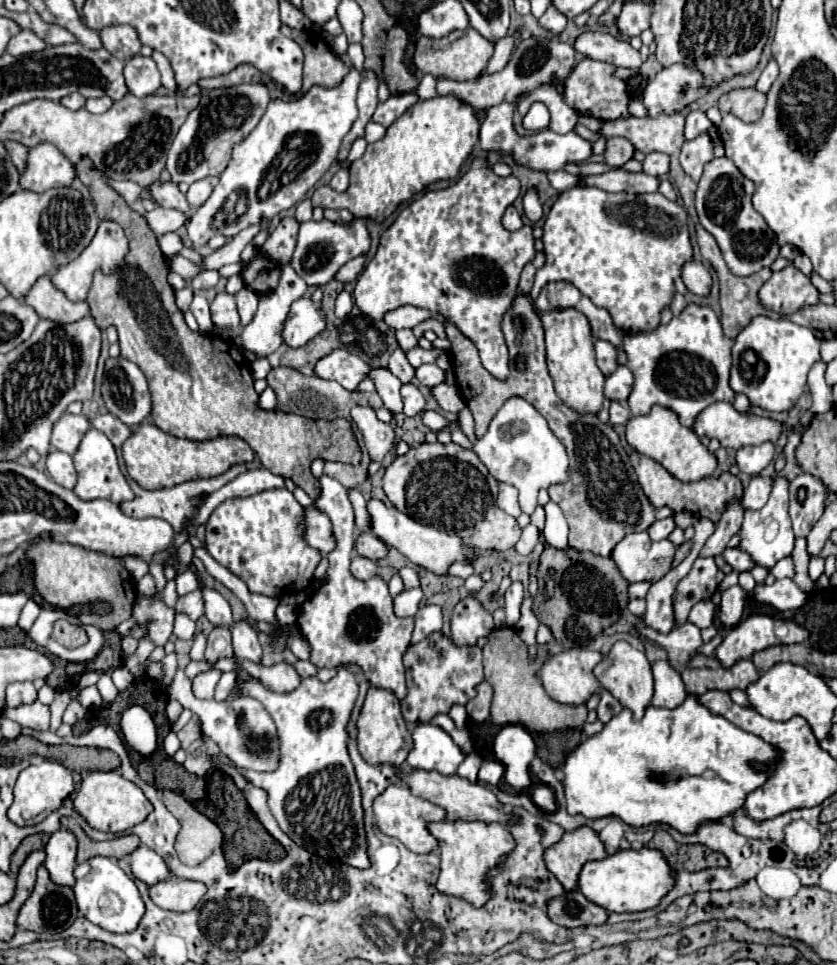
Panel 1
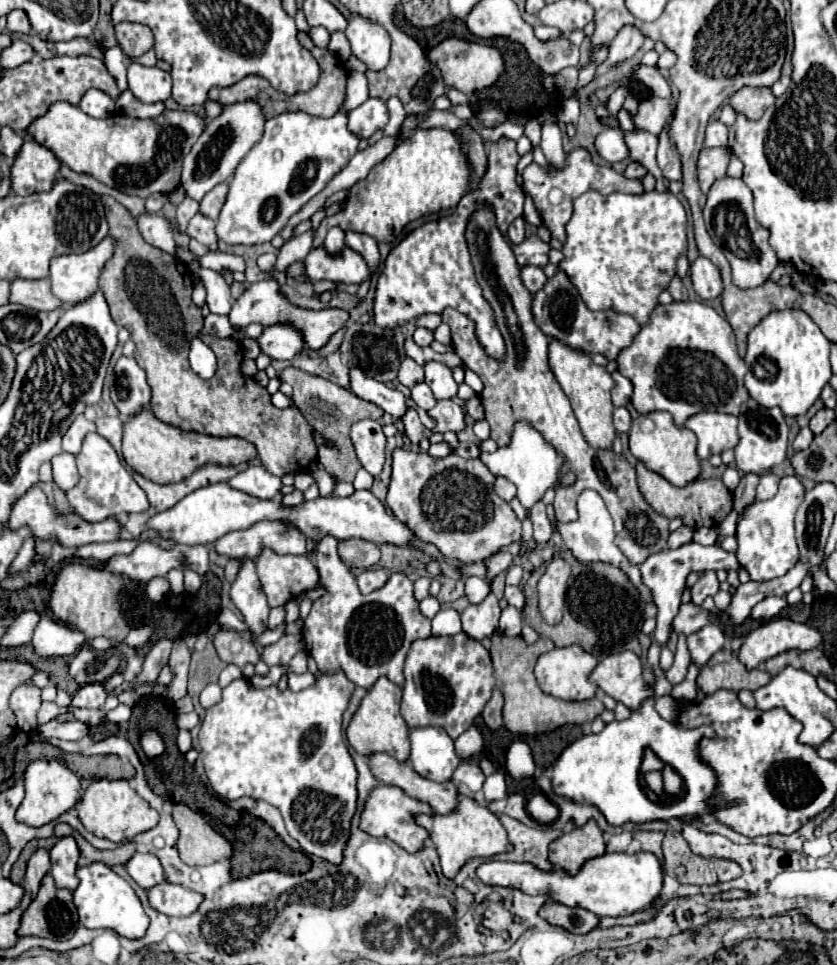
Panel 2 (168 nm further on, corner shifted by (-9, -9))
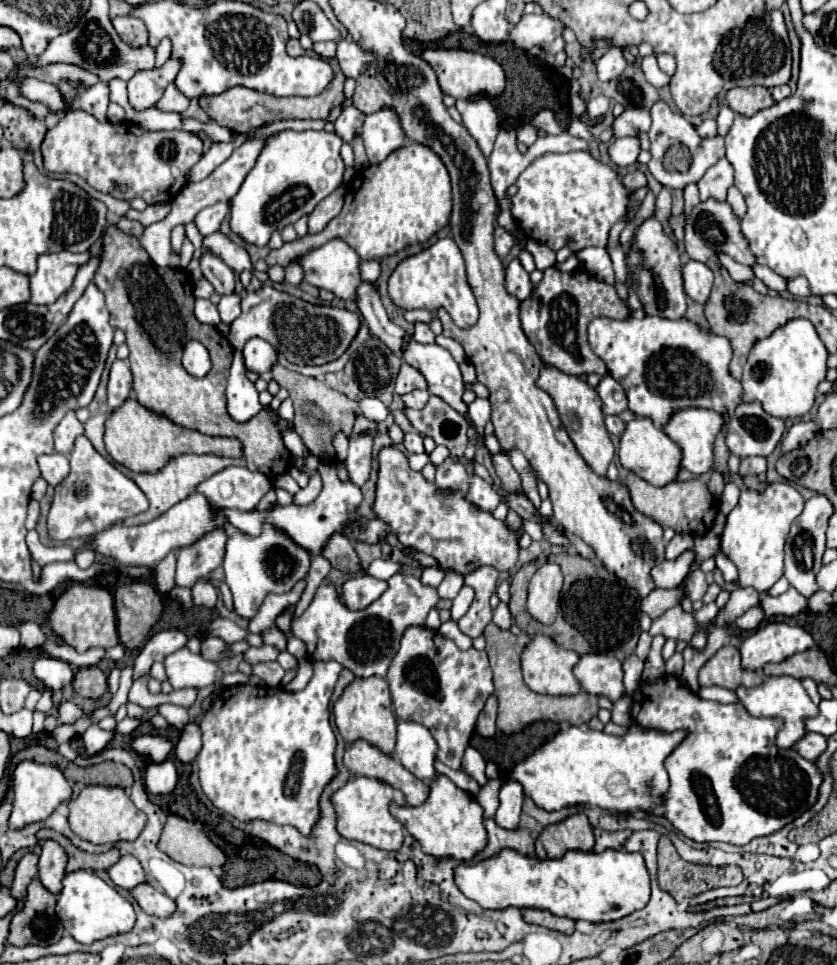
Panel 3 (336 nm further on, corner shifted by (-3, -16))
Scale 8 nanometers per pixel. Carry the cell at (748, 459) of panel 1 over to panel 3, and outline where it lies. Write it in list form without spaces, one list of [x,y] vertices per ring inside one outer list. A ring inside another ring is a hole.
[[[739,404],[729,422],[725,444],[741,460],[747,456],[769,456],[785,434],[781,418],[769,416],[761,404]]]

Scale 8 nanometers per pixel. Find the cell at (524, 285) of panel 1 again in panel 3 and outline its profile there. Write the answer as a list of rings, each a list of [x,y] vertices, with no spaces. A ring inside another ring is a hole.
[[[517,258],[507,266],[505,286],[507,286],[507,292],[513,294],[517,300],[525,300],[533,292],[533,284],[529,280],[529,274],[525,272],[525,268],[521,268]]]

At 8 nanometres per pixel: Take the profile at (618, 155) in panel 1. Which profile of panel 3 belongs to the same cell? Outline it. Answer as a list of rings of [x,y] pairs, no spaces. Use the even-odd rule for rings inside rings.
[[[635,170],[635,172],[631,172],[631,174],[625,174],[625,176],[623,176],[623,184],[625,184],[625,188],[629,188],[629,190],[633,192],[633,190],[637,190],[637,188],[647,186],[647,178],[645,178],[645,174],[643,174],[643,172]]]

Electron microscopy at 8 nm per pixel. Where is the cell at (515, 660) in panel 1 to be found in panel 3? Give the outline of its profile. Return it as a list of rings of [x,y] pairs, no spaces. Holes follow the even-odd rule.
[[[489,624],[485,628],[485,640],[487,640],[487,656],[489,656],[489,664],[493,670],[493,682],[497,684],[497,702],[499,702],[499,714],[497,714],[497,728],[503,734],[515,734],[521,732],[523,728],[527,728],[533,722],[539,720],[551,720],[551,722],[569,722],[571,726],[579,726],[579,724],[587,724],[591,718],[597,716],[599,706],[597,706],[597,698],[589,696],[587,692],[579,692],[577,696],[541,696],[535,694],[533,690],[529,690],[529,686],[523,682],[521,676],[521,654],[523,650],[529,646],[531,638],[527,634],[519,634],[513,636],[511,632],[501,632],[495,624]]]

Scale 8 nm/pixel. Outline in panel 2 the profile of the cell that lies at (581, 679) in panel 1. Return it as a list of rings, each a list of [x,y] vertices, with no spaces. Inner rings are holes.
[[[569,645],[561,649],[553,647],[551,651],[539,655],[535,663],[535,677],[545,693],[565,701],[583,701],[583,699],[591,699],[597,693],[597,685],[589,681],[589,673],[595,667],[597,667],[597,659],[579,645]]]

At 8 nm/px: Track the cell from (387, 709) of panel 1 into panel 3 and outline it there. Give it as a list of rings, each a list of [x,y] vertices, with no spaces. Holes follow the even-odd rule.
[[[371,676],[365,680],[355,680],[343,696],[333,706],[335,726],[347,744],[353,744],[357,738],[377,746],[383,754],[393,754],[397,744],[397,718],[391,706],[389,684],[381,676]]]

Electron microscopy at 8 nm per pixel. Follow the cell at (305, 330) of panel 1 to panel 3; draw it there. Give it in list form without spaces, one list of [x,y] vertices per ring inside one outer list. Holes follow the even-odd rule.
[[[251,338],[243,348],[243,358],[247,370],[253,370],[257,374],[271,370],[271,366],[277,362],[277,348],[261,338]]]

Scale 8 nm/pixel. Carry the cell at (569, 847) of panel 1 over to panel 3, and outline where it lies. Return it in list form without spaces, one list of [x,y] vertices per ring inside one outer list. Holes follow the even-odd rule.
[[[585,814],[569,816],[559,824],[551,824],[549,828],[543,828],[543,832],[537,838],[537,850],[543,850],[543,858],[559,860],[567,854],[567,850],[579,850],[579,852],[591,852],[595,844],[593,828]]]

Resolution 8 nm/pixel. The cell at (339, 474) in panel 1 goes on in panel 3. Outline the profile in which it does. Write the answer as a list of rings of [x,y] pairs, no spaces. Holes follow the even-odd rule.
[[[275,364],[271,372],[273,372],[273,380],[281,388],[285,388],[289,392],[291,400],[293,400],[293,408],[295,408],[293,426],[295,426],[295,432],[301,436],[303,444],[307,446],[307,450],[319,460],[333,462],[337,458],[333,438],[335,438],[337,432],[351,436],[351,428],[353,428],[355,418],[357,418],[359,404],[355,400],[349,400],[345,394],[329,388],[325,382],[301,376],[299,372],[291,372],[281,364]]]

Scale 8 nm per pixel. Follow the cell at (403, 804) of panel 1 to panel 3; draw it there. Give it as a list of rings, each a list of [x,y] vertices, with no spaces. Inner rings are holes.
[[[351,778],[341,790],[337,790],[333,794],[333,804],[337,810],[337,830],[343,838],[347,840],[357,840],[357,842],[365,842],[371,844],[375,848],[381,850],[389,850],[395,852],[403,846],[405,840],[405,832],[399,820],[395,820],[389,812],[391,802],[399,804],[399,806],[407,806],[405,796],[395,790],[389,788],[387,784],[379,782],[379,780],[369,780],[369,778]]]

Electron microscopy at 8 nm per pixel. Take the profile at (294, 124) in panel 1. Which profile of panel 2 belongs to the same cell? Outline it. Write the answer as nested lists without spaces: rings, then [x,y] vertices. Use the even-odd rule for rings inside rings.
[[[303,111],[281,113],[265,123],[261,141],[239,163],[227,201],[217,219],[217,237],[229,245],[271,241],[287,221],[337,175],[357,153],[359,139],[347,129],[347,115],[311,117]]]

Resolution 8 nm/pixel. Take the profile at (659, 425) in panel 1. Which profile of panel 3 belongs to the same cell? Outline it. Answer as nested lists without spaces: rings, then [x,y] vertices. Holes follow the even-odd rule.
[[[633,418],[621,436],[619,460],[623,468],[635,472],[637,476],[641,476],[653,486],[667,486],[669,482],[677,480],[677,474],[681,468],[681,456],[683,456],[681,448],[649,418]]]

